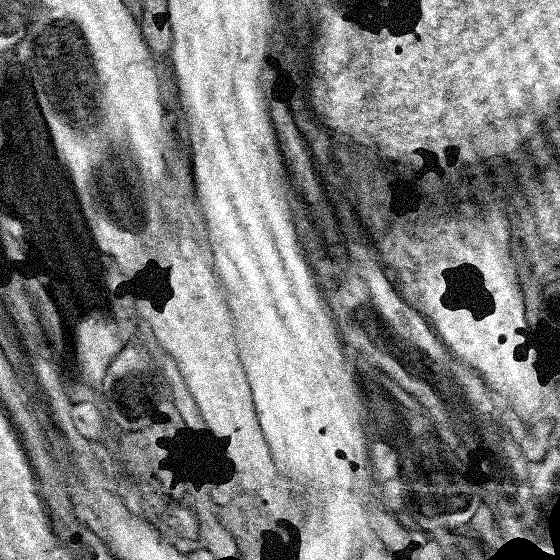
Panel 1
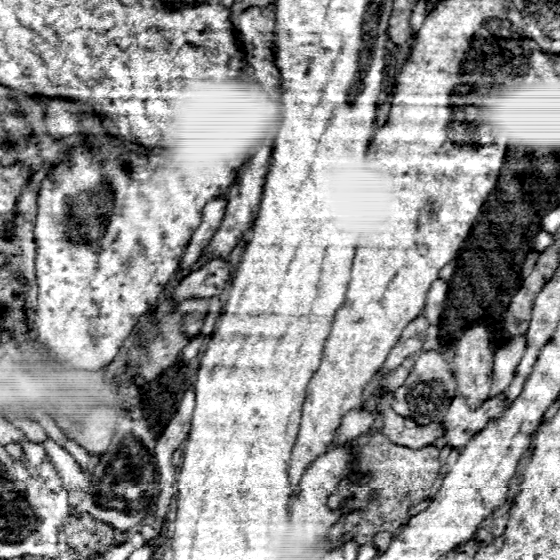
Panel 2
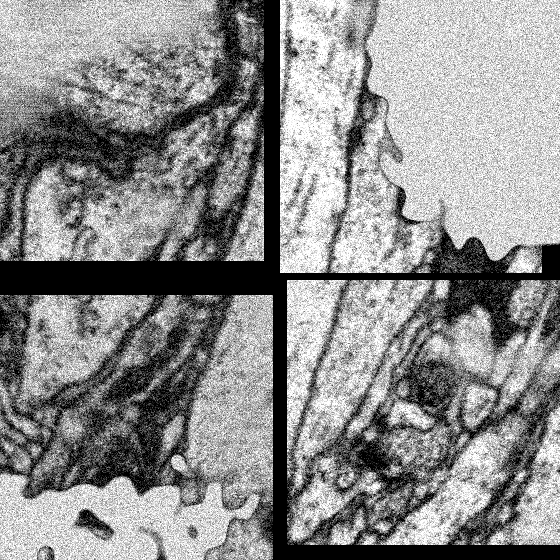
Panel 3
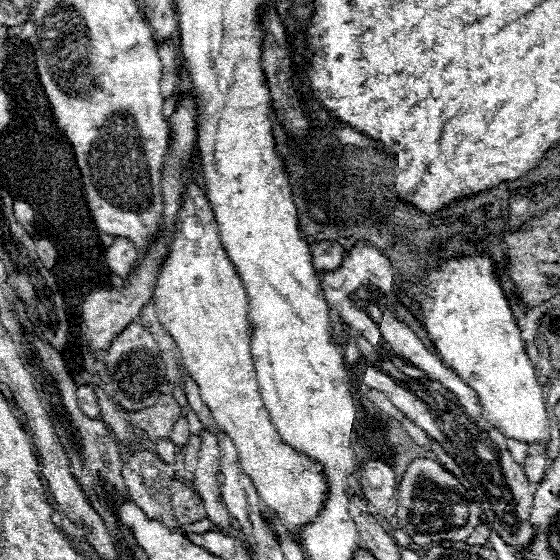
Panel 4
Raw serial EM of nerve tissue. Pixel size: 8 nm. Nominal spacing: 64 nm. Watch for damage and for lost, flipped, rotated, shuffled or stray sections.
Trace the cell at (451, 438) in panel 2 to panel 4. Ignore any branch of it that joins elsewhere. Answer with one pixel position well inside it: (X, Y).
(85, 401)

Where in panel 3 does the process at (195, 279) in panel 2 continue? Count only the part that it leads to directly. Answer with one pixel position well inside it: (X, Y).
(200, 255)

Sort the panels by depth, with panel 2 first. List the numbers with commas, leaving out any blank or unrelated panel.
2, 3, 1, 4

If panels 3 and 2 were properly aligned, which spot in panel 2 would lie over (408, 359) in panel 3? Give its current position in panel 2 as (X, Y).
(402, 375)

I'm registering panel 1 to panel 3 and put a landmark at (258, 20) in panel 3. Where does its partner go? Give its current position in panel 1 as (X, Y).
(284, 40)

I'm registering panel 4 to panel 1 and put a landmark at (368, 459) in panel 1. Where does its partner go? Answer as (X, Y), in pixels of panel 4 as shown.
(365, 478)

